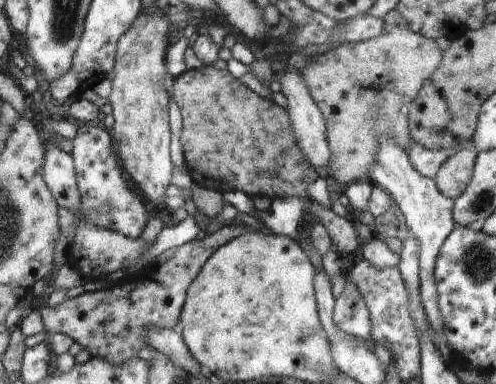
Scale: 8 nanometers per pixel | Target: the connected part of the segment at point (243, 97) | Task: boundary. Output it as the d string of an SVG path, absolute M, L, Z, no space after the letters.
M212 65L187 69L173 82L173 100L183 114L181 144L184 157L195 180L193 172L203 174L201 180L211 180L213 184L200 182L217 192L241 190L250 198L267 196L272 202L275 198L297 196L305 202L307 213L317 218L329 233L332 242L338 247L341 258L351 254L361 246L358 233L352 222L324 208L307 194L309 184L319 178L317 170L307 164L301 146L295 142L279 142L283 128L289 124L287 112L273 104L273 100L262 98L252 88L233 78L225 69Z

